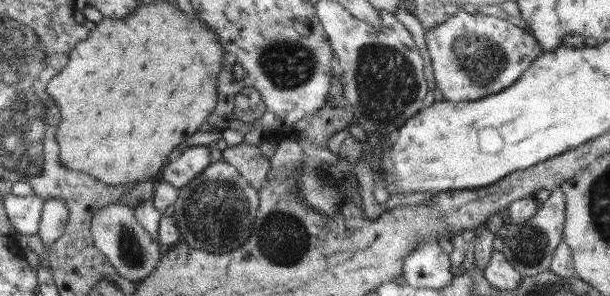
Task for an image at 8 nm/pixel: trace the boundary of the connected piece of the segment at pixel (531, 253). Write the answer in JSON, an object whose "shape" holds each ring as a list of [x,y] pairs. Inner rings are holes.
{"shape":[[[560,187],[549,191],[548,198],[536,208],[536,211],[525,223],[505,225],[506,232],[500,250],[505,260],[522,276],[533,276],[549,271],[549,263],[553,249],[563,236],[564,196]]]}

